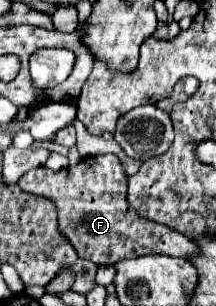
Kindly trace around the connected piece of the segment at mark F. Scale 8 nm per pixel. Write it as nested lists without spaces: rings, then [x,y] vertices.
[[[114,153],[86,157],[76,167],[66,167],[58,173],[50,173],[48,167],[38,167],[24,173],[18,179],[22,191],[50,197],[58,209],[58,229],[78,251],[80,259],[88,259],[96,265],[114,265],[122,259],[140,255],[172,255],[172,257],[198,257],[198,245],[178,231],[142,219],[126,201],[126,173],[120,159]]]

